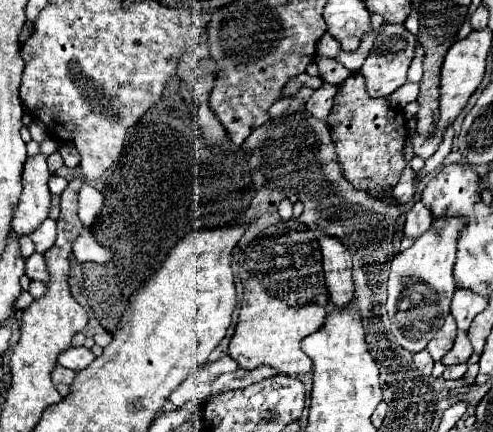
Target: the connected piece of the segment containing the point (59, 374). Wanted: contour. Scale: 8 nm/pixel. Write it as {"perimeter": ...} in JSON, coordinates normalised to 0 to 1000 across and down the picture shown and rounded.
{"perimeter":[[[116,845],[116,850],[112,850],[112,859],[103,863],[108,891],[112,891],[112,900],[116,900],[128,919],[136,914],[136,905],[140,905],[140,891],[144,891],[148,873],[152,873],[152,859],[144,859],[144,854],[136,854],[136,850],[124,850],[124,845]]]}

